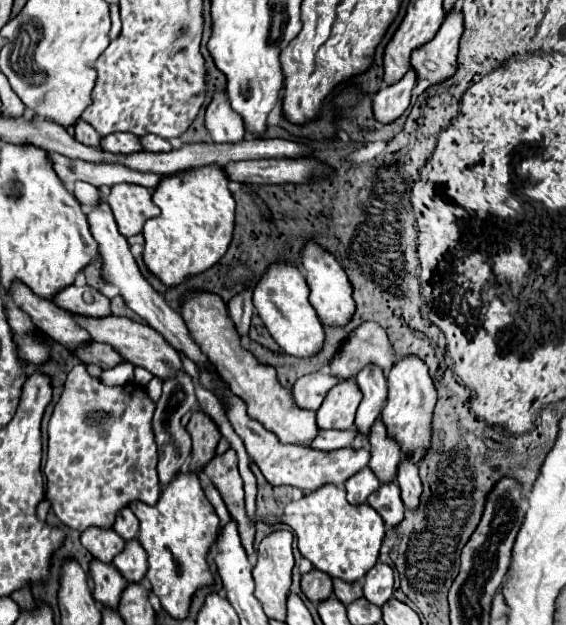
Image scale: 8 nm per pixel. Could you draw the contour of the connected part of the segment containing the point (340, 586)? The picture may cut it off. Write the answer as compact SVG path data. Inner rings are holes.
M334 579L334 595L344 605L350 605L354 599L362 597L362 585L360 583L346 583L342 579Z

